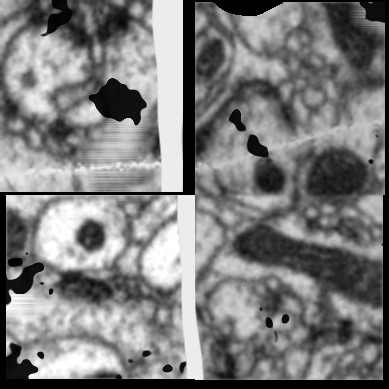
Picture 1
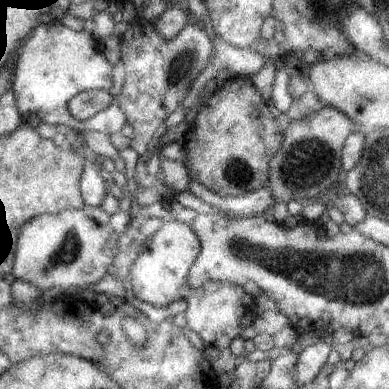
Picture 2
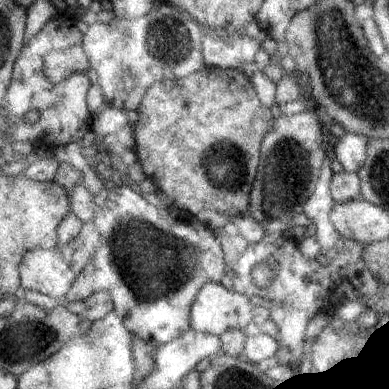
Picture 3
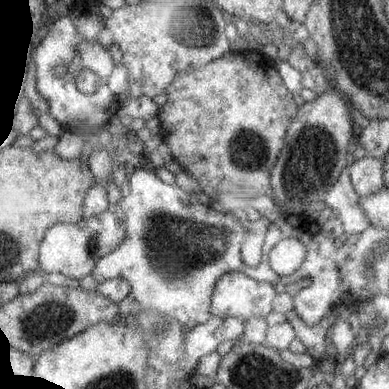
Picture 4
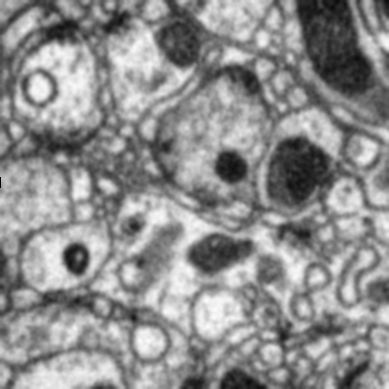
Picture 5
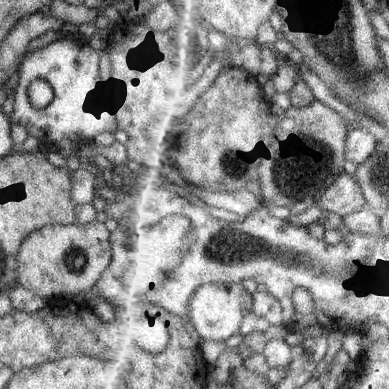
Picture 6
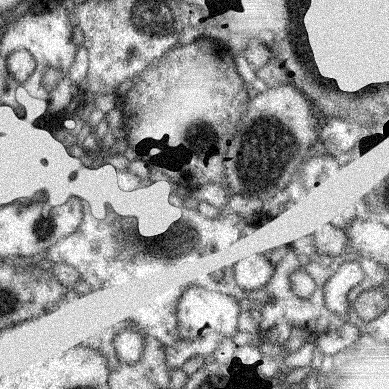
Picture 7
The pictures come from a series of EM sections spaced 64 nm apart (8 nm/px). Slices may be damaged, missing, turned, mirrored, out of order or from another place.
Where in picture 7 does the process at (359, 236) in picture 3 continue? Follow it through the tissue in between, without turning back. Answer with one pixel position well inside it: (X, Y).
(366, 238)

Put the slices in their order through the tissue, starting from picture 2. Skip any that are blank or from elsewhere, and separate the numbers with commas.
2, 1, 6, 5, 7, 4, 3

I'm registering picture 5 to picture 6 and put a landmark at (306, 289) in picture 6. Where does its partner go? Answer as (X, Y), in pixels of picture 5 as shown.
(305, 294)

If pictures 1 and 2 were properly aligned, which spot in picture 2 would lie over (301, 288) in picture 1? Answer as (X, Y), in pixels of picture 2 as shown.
(277, 290)

